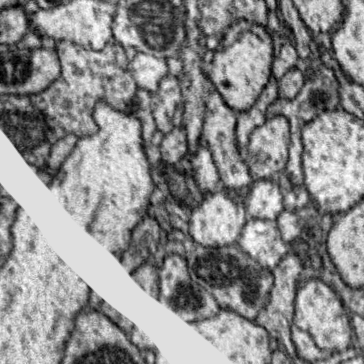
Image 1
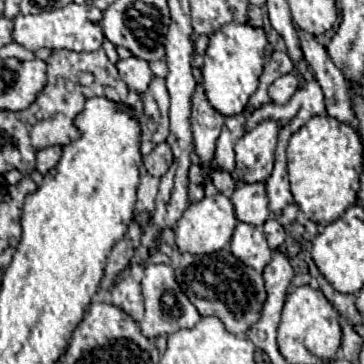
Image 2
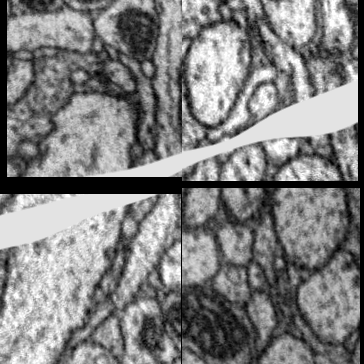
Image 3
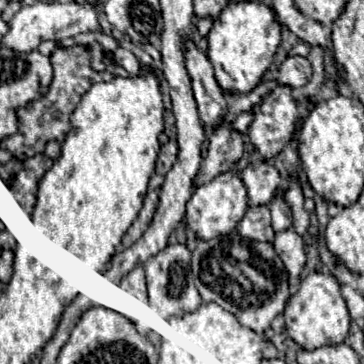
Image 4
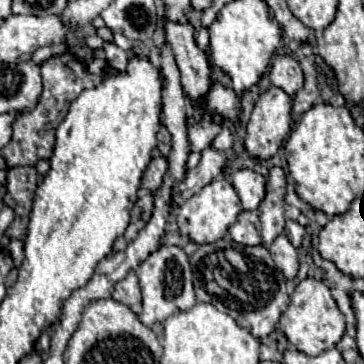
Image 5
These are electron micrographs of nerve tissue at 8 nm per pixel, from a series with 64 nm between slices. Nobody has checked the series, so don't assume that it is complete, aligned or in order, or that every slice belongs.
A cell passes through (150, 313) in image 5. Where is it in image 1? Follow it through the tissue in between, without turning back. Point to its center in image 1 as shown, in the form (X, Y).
(183, 301)

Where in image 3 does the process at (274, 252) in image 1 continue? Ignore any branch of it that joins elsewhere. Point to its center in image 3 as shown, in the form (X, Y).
(230, 284)

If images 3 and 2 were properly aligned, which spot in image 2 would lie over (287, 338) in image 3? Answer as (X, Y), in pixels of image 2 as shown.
(305, 288)

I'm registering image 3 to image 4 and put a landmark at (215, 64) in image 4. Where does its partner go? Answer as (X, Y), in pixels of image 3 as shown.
(192, 79)

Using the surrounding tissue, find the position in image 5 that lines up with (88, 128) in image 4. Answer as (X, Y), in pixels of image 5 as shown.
(77, 140)

